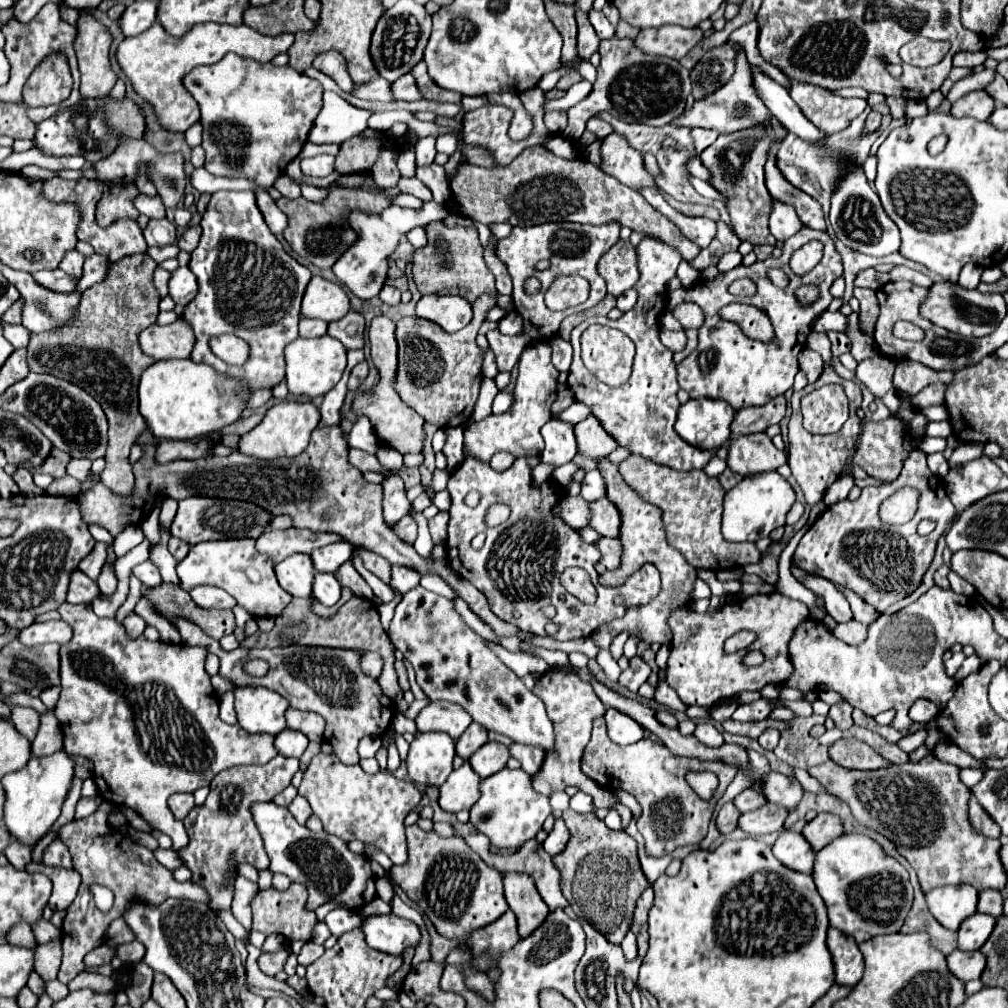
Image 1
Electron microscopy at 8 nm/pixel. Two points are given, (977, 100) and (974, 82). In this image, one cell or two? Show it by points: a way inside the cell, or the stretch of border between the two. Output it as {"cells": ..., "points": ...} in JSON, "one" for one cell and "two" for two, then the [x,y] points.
{"cells":"two","points":[[952,104],[954,104],[958,99],[960,99],[960,97],[963,97],[966,93],[971,93],[972,91],[985,90]]}

